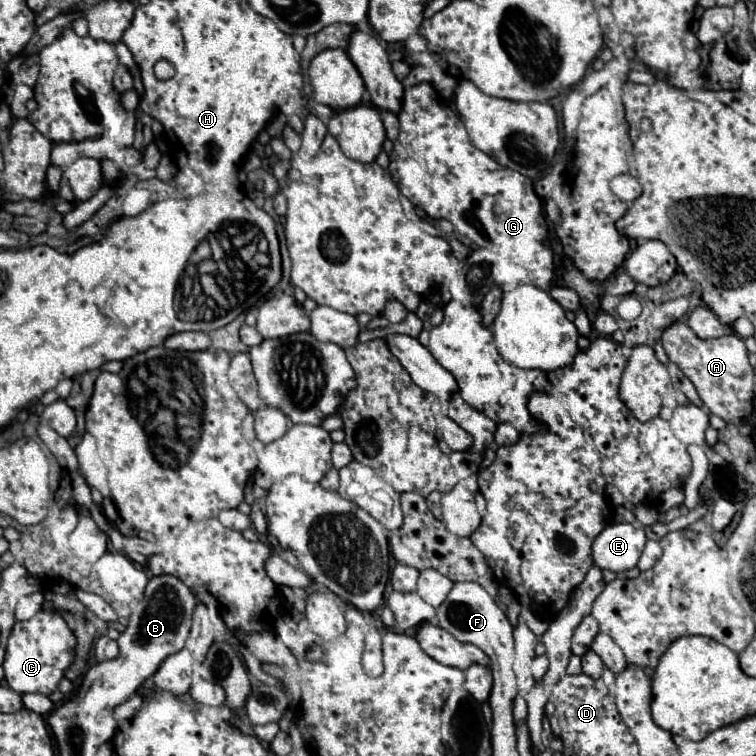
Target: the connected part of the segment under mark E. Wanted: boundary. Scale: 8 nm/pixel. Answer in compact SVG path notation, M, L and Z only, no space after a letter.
M612 523L592 543L594 563L614 573L636 567L642 549L646 545L646 533L632 523Z

